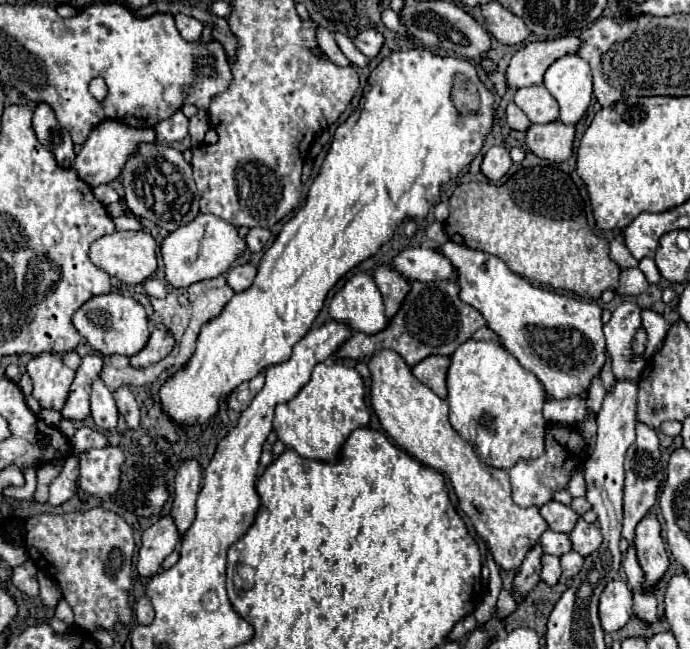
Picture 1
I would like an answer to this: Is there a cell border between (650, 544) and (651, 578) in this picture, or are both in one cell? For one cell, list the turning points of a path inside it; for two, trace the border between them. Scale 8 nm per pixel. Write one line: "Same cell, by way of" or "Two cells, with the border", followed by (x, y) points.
Same cell, by way of (650, 559)

